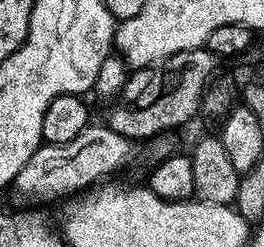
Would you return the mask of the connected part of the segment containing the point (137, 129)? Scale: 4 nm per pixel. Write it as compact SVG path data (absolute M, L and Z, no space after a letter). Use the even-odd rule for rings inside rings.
M207 48L184 50L161 62L134 69L125 87L112 99L107 125L130 140L153 138L198 117L201 100L217 74L219 60Z

